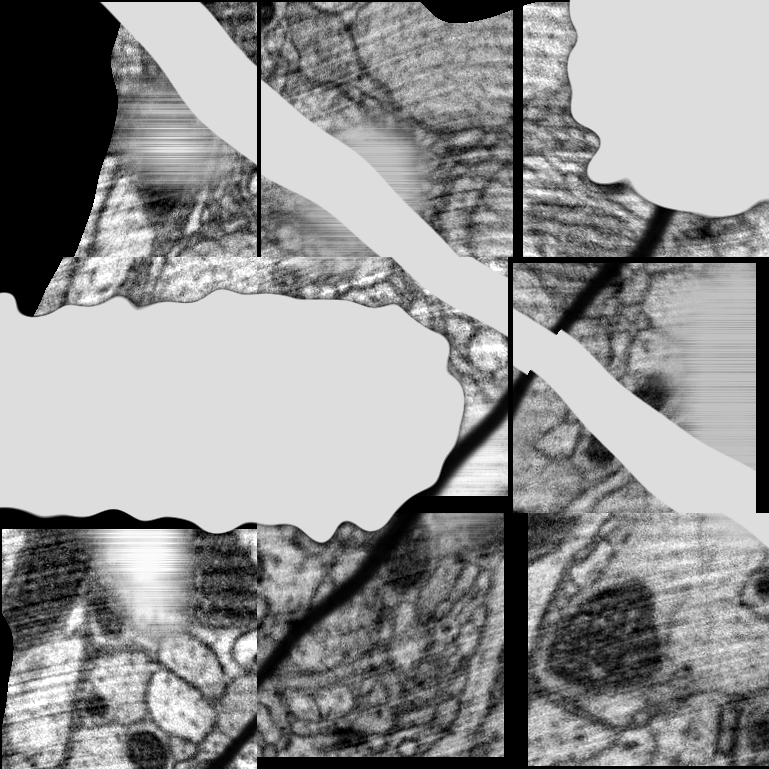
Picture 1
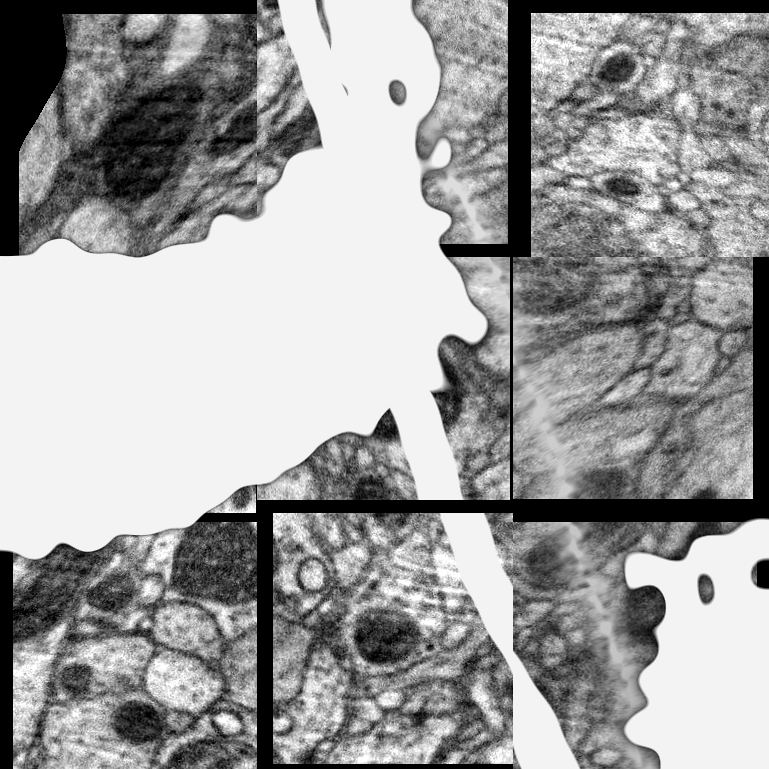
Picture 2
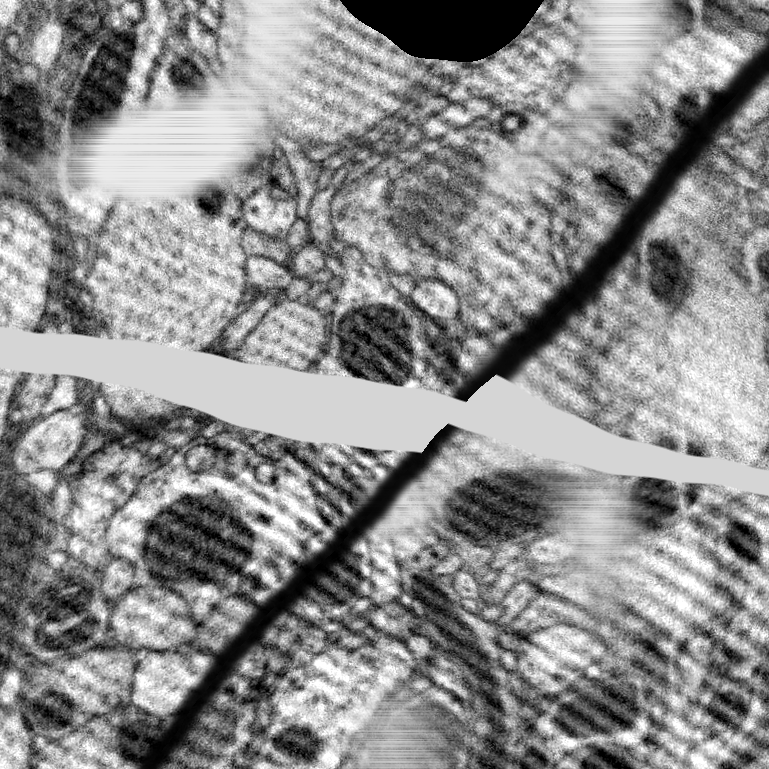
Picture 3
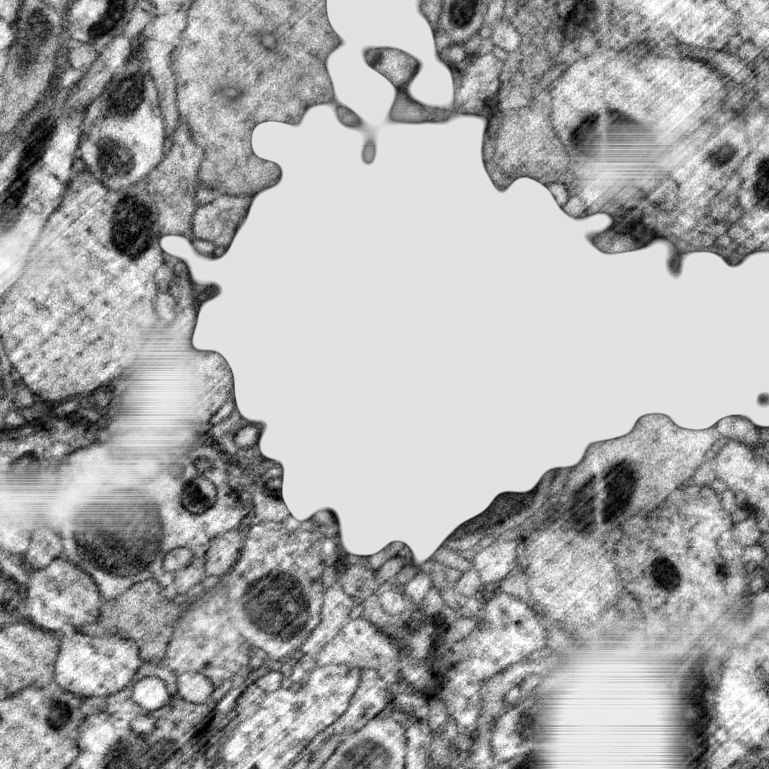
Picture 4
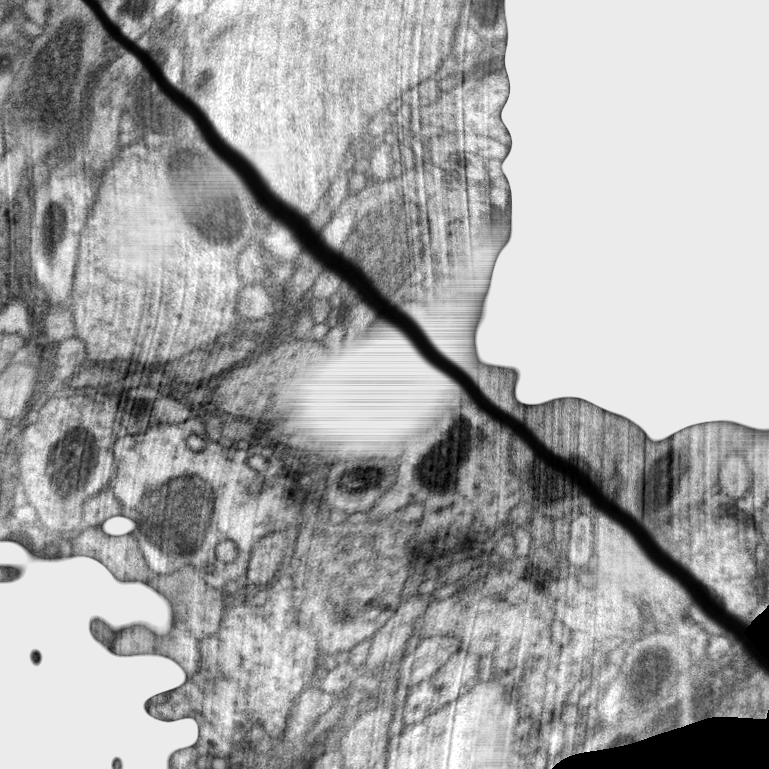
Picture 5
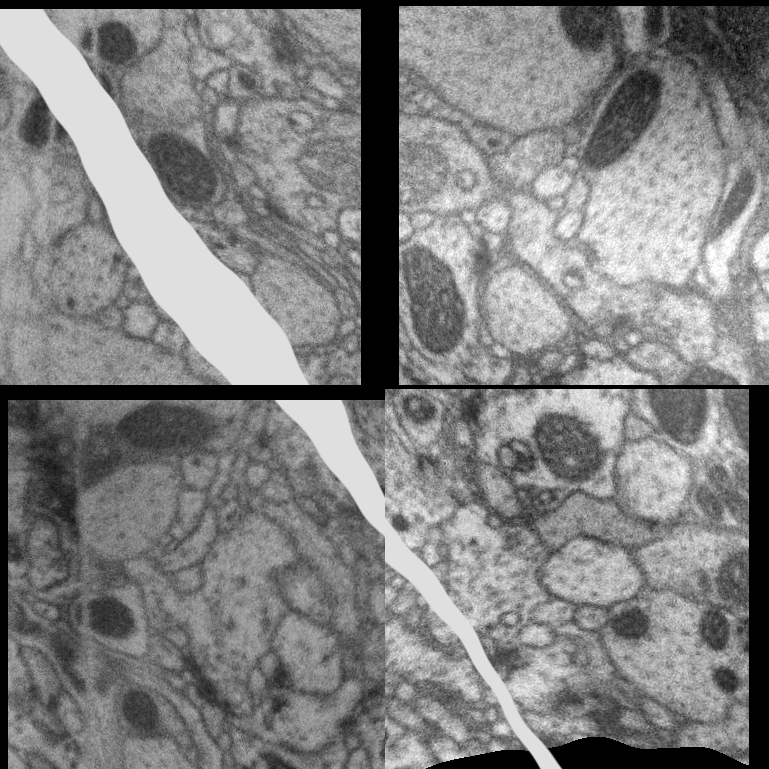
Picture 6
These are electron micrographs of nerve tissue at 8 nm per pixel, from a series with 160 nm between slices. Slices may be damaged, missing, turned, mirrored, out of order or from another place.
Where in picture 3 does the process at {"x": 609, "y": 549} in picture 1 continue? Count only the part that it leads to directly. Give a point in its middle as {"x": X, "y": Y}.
{"x": 555, "y": 549}

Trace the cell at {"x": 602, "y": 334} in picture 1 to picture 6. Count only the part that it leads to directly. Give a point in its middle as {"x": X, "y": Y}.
{"x": 288, "y": 299}

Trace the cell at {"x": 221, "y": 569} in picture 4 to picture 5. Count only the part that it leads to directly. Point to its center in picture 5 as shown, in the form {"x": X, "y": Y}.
{"x": 270, "y": 552}

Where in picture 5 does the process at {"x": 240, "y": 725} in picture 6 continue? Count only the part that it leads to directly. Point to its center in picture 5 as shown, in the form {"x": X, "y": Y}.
{"x": 435, "y": 752}

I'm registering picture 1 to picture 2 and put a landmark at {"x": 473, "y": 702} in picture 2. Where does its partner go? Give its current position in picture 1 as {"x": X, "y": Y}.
{"x": 408, "y": 704}

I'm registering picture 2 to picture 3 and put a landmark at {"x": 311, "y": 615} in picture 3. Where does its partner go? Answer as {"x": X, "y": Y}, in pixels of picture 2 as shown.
{"x": 375, "y": 679}

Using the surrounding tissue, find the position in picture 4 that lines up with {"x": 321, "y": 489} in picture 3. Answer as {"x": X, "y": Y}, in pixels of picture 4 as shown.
{"x": 235, "y": 479}

